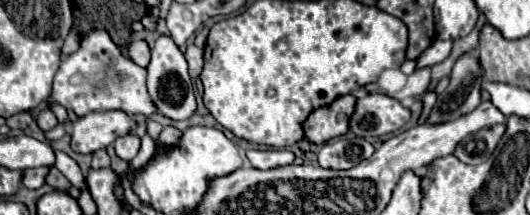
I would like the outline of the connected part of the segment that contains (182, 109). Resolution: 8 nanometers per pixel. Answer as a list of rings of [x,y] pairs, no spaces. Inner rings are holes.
[[[160,36],[156,40],[154,50],[152,50],[152,60],[150,60],[146,70],[148,70],[148,80],[146,80],[148,82],[148,94],[150,94],[152,104],[156,106],[158,114],[162,114],[174,122],[188,120],[196,112],[194,86],[192,86],[192,78],[188,74],[186,58],[170,36]]]

